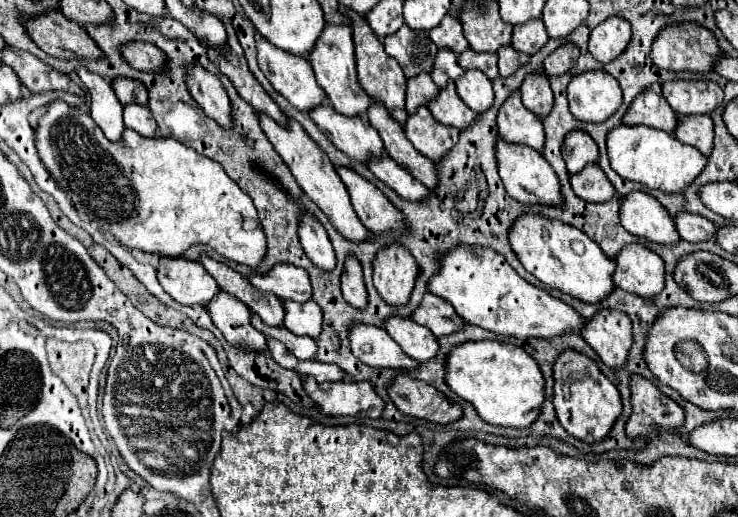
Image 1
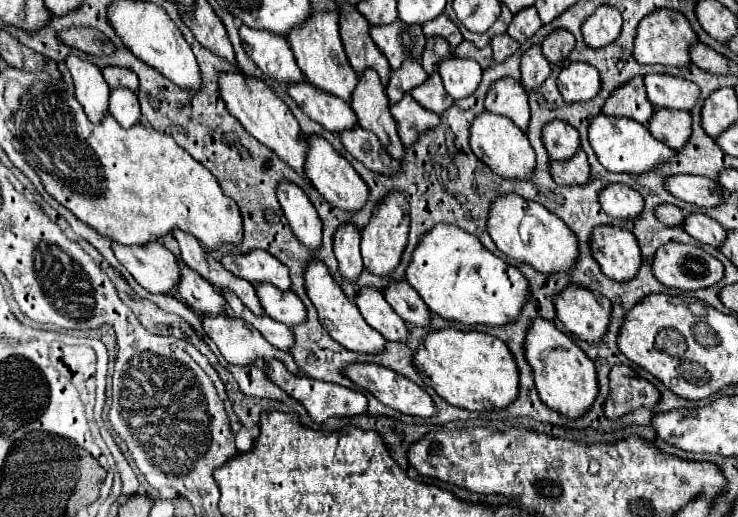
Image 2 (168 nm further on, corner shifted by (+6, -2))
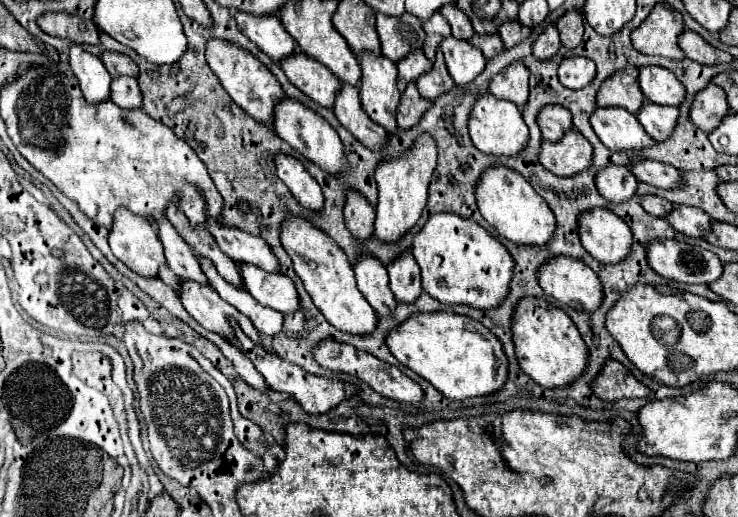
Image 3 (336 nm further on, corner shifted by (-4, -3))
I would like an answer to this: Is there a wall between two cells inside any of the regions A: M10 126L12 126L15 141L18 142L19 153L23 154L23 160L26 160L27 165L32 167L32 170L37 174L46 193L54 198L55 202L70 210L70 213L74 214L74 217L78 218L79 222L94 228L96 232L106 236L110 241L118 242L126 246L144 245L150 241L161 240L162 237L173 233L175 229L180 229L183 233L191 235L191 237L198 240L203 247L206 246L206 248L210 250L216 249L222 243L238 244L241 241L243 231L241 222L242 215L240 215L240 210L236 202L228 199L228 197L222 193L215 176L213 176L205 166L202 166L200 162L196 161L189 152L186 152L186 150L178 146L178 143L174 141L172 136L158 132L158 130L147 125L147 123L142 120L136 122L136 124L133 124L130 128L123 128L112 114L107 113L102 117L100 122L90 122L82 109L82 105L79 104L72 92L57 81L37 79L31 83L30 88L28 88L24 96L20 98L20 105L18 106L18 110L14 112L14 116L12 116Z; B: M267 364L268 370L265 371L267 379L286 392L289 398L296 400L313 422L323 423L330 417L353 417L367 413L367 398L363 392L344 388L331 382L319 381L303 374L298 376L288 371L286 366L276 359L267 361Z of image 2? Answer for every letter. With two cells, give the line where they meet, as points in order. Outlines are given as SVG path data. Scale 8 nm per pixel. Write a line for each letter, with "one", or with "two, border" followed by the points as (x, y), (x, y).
A: one
B: one

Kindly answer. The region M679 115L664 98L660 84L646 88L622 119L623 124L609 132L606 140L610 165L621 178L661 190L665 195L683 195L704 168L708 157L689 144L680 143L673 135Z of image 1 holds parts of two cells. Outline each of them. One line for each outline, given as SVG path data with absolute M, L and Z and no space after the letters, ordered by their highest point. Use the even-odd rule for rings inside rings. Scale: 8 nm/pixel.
M652 84L635 98L622 119L626 126L648 126L668 134L675 132L678 121L679 115L665 100L660 84Z
M622 124L609 132L606 140L610 165L621 178L661 190L665 195L683 195L704 168L708 157L689 144L680 143L673 134L648 126Z

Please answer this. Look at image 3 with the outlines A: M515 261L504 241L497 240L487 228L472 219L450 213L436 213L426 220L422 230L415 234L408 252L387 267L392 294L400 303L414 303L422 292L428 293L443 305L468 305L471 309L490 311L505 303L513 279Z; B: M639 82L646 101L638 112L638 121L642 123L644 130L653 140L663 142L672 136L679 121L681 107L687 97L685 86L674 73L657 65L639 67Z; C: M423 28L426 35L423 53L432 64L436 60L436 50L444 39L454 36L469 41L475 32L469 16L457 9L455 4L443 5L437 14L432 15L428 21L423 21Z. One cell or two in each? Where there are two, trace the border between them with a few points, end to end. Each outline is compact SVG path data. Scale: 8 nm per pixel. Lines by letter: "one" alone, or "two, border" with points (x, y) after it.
A: two, border (410, 249), (411, 255), (420, 269), (421, 289), (423, 291)
B: two, border (646, 101), (663, 104), (680, 107)
C: two, border (439, 12), (448, 23), (452, 35)

